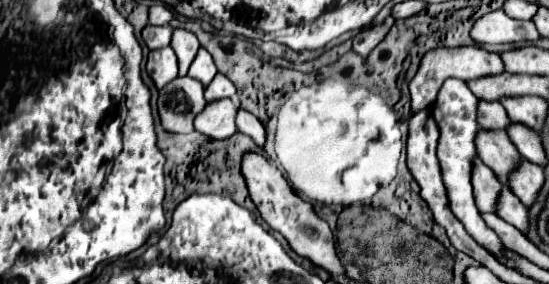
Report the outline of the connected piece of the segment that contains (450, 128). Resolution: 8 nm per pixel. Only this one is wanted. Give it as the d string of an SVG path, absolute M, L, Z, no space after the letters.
M446 80L444 86L438 92L438 100L432 108L432 116L440 128L440 142L438 142L438 160L442 166L442 178L448 188L448 202L450 210L454 216L464 224L464 228L474 236L474 240L480 242L490 254L496 256L504 244L500 244L500 238L496 232L488 230L488 224L484 224L484 218L480 210L476 208L474 194L472 194L472 170L474 170L474 160L478 158L476 152L476 134L482 130L480 124L476 122L476 108L478 108L478 98L470 92L470 88L462 80Z

